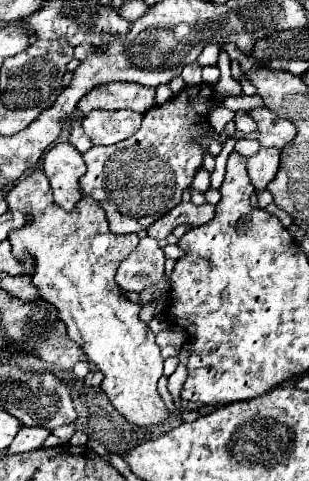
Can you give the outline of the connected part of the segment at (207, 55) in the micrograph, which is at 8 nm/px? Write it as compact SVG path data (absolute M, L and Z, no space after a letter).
M210 44L202 50L202 54L198 56L198 62L202 62L202 66L216 66L218 64L218 54L220 54L220 46Z

